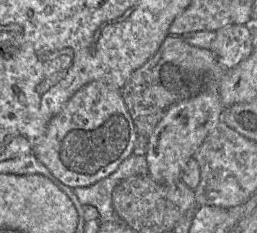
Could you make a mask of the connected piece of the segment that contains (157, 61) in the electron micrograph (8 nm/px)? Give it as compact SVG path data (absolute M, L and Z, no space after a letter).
M169 34L155 55L136 70L121 89L125 105L133 119L139 136L150 136L166 111L175 103L191 99L204 92L218 93L228 69L223 67L210 49L188 44L182 36Z

